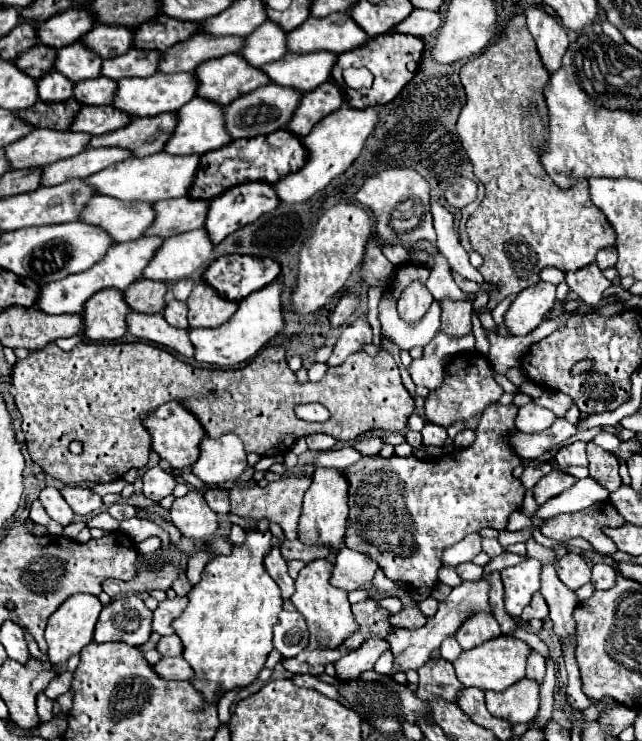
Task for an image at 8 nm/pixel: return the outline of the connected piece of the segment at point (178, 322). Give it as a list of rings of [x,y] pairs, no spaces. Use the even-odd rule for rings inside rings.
[[[167,300],[163,318],[175,328],[187,328],[189,326],[187,324],[187,304],[179,302],[179,300]]]

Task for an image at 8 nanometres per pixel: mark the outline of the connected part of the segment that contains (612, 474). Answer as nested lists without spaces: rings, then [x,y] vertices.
[[[589,442],[587,458],[589,458],[589,478],[593,478],[601,486],[605,486],[609,492],[615,492],[615,488],[621,486],[619,462],[615,460],[615,456],[611,456],[611,452]]]

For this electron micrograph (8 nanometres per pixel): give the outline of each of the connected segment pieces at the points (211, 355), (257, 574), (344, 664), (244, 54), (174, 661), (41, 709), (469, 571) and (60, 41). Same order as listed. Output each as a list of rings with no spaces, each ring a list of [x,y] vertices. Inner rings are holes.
[[[275,280],[265,288],[253,292],[251,296],[243,298],[237,312],[225,324],[217,328],[189,328],[189,338],[195,346],[193,358],[197,362],[215,366],[237,366],[253,358],[285,326],[281,316],[281,290],[283,286]]]
[[[247,530],[245,534],[245,544],[233,546],[231,556],[217,556],[205,566],[201,582],[187,596],[187,608],[171,624],[183,642],[183,658],[195,672],[191,686],[207,704],[217,704],[221,694],[247,688],[257,680],[273,650],[273,626],[283,610],[281,590],[263,568],[263,558],[271,550],[271,532]]]
[[[373,636],[371,640],[367,640],[367,644],[363,644],[363,648],[355,650],[355,652],[349,652],[347,656],[343,656],[337,664],[335,664],[335,670],[337,670],[337,678],[339,680],[359,680],[361,674],[365,670],[371,670],[373,664],[377,662],[377,658],[389,650],[389,644],[385,640],[379,640],[377,636]]]
[[[265,20],[255,32],[245,38],[243,48],[237,52],[247,64],[261,68],[267,62],[279,60],[287,52],[287,34],[271,20]]]
[[[161,658],[159,662],[151,664],[155,674],[165,680],[191,680],[191,668],[189,664],[179,658]]]
[[[43,692],[37,698],[37,712],[41,722],[49,722],[53,718],[53,700],[49,700]]]
[[[463,562],[455,570],[461,576],[461,580],[479,580],[479,572],[483,572],[483,568],[475,566],[473,562]]]
[[[69,8],[41,24],[37,24],[39,44],[51,48],[63,48],[77,42],[83,34],[87,34],[95,26],[95,20],[83,12],[83,8]]]

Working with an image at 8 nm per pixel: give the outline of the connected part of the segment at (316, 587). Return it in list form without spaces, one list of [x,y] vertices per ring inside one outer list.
[[[315,560],[307,564],[299,578],[295,580],[295,594],[291,596],[293,606],[305,616],[307,630],[309,630],[309,650],[315,648],[337,648],[341,646],[351,634],[359,630],[359,624],[353,620],[351,604],[347,600],[347,592],[333,588],[329,578],[333,572],[333,564],[327,560]]]

